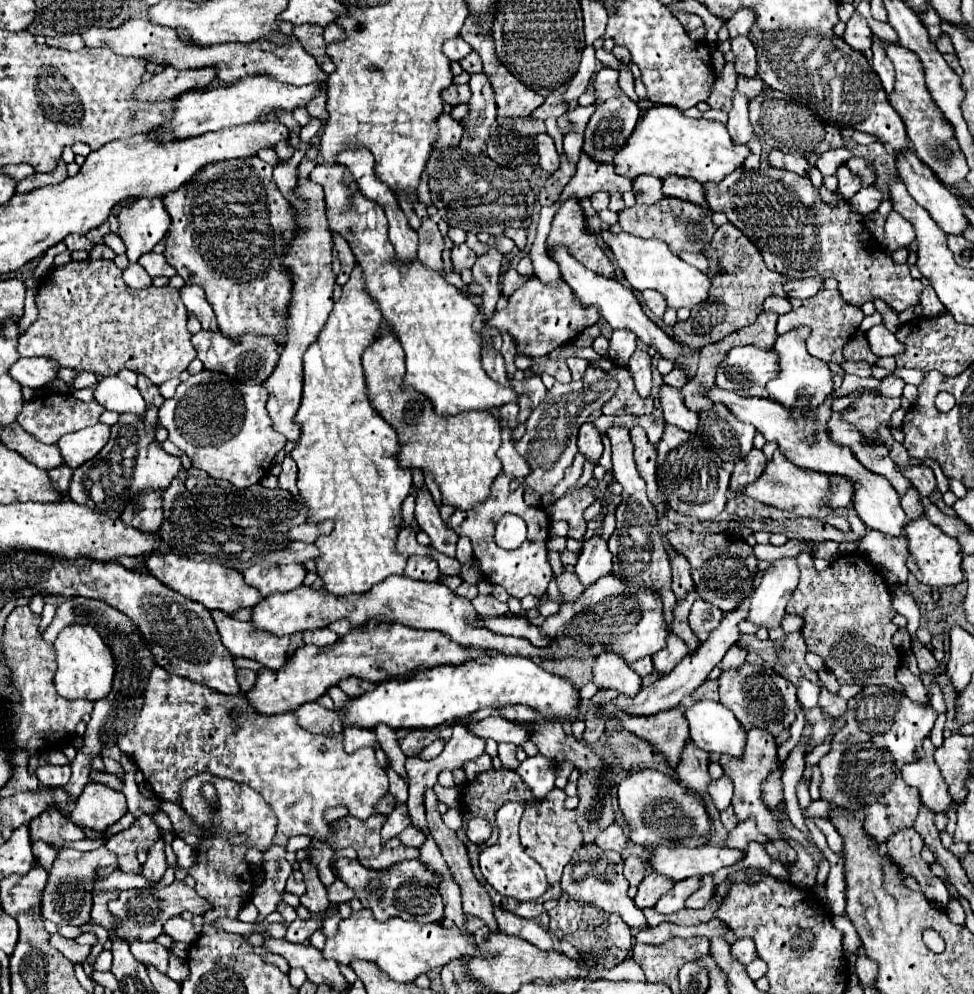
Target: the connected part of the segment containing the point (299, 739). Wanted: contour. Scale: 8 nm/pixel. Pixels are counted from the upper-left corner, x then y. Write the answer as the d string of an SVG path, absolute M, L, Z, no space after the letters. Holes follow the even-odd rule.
M154 666L154 670L150 672L144 690L142 712L134 728L118 740L118 746L126 756L130 756L136 762L138 770L144 774L144 780L152 786L156 796L166 802L180 805L182 782L202 772L250 784L256 792L264 796L264 800L276 812L278 826L272 842L276 846L286 846L288 838L298 834L306 834L312 838L328 836L330 826L324 822L324 812L338 804L346 804L350 816L366 820L372 814L376 814L374 804L388 792L388 776L378 766L372 748L360 748L354 754L346 754L338 738L312 734L300 728L294 712L284 712L276 716L258 714L244 698L244 694L225 695L208 690L206 686L170 674L160 666ZM230 710L242 710L242 722L234 722L234 718L230 718Z

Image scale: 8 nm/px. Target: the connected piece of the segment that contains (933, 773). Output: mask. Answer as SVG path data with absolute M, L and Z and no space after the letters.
M926 738L924 740L924 758L914 764L906 764L902 768L902 778L910 786L918 788L922 802L930 810L944 812L948 806L952 806L952 798L948 794L948 786L942 778L942 772L938 770L936 762L934 762L934 750L936 748L930 742L930 738Z

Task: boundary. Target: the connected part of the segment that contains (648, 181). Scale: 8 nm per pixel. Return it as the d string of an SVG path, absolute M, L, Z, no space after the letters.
M640 176L634 180L634 196L638 204L652 206L664 198L662 194L662 180L654 176Z

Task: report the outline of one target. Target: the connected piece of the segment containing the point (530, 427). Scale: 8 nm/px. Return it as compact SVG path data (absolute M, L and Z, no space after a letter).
M588 364L582 380L570 382L570 384L556 382L552 390L548 390L546 398L534 408L532 416L526 422L524 438L516 442L516 450L532 468L532 472L524 478L526 488L538 494L544 494L564 478L564 470L572 464L578 452L576 438L578 438L580 426L596 410L602 410L602 406L616 394L616 390L618 390L618 382L608 372L604 372L600 366L594 366L594 364Z

